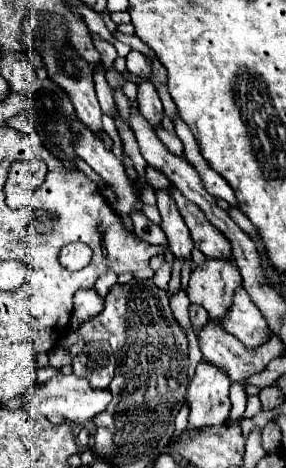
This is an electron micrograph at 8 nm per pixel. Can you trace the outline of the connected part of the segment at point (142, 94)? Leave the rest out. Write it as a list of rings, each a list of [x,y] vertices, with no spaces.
[[[149,81],[139,83],[137,101],[139,101],[139,113],[141,113],[151,125],[161,123],[161,119],[163,119],[163,103],[161,103],[161,99],[159,99],[157,89],[155,89],[153,83],[149,83]]]

